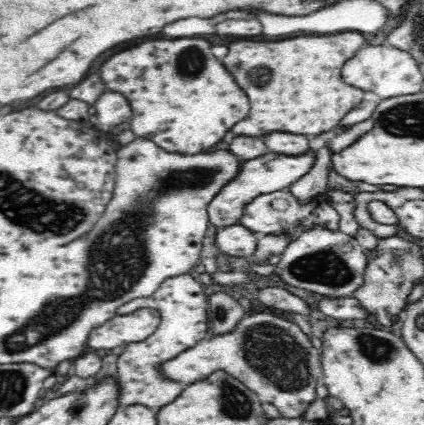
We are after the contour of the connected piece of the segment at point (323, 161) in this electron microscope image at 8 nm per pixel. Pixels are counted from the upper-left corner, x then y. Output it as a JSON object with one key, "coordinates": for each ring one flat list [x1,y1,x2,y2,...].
{"coordinates":[[322,147,316,151,316,159,311,170,292,182,289,190,294,194,298,202,309,202,311,198,324,194,327,190,327,176,331,172,331,150,329,147]]}

